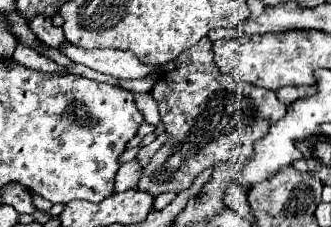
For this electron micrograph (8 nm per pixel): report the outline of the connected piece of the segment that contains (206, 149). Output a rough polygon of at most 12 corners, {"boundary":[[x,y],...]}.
{"boundary":[[208,37],[152,89],[170,141],[136,185],[180,193],[288,111],[220,77]]}

